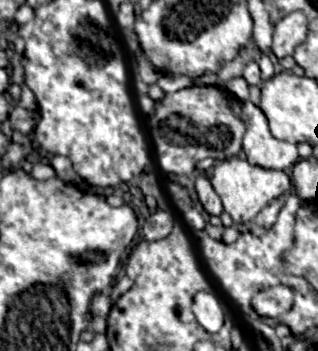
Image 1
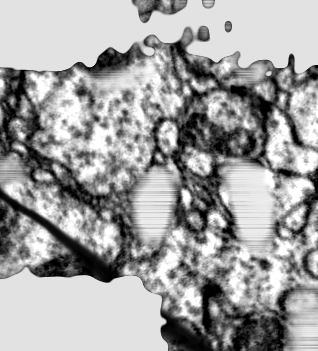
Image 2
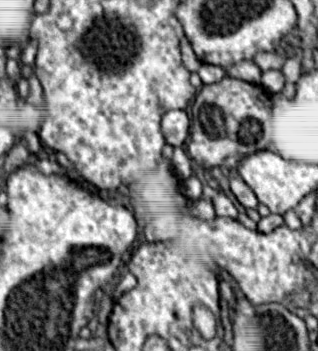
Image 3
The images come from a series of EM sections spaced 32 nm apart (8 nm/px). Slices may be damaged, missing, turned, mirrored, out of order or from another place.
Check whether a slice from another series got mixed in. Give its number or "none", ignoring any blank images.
none

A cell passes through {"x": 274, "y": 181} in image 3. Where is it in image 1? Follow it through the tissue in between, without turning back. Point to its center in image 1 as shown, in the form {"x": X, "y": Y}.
{"x": 245, "y": 191}

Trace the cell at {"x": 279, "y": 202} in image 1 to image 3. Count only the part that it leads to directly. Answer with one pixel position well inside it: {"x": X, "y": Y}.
{"x": 306, "y": 210}

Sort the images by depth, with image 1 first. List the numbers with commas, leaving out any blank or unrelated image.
1, 2, 3

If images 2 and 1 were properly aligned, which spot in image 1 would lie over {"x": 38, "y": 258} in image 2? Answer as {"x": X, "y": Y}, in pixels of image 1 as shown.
{"x": 24, "y": 276}

